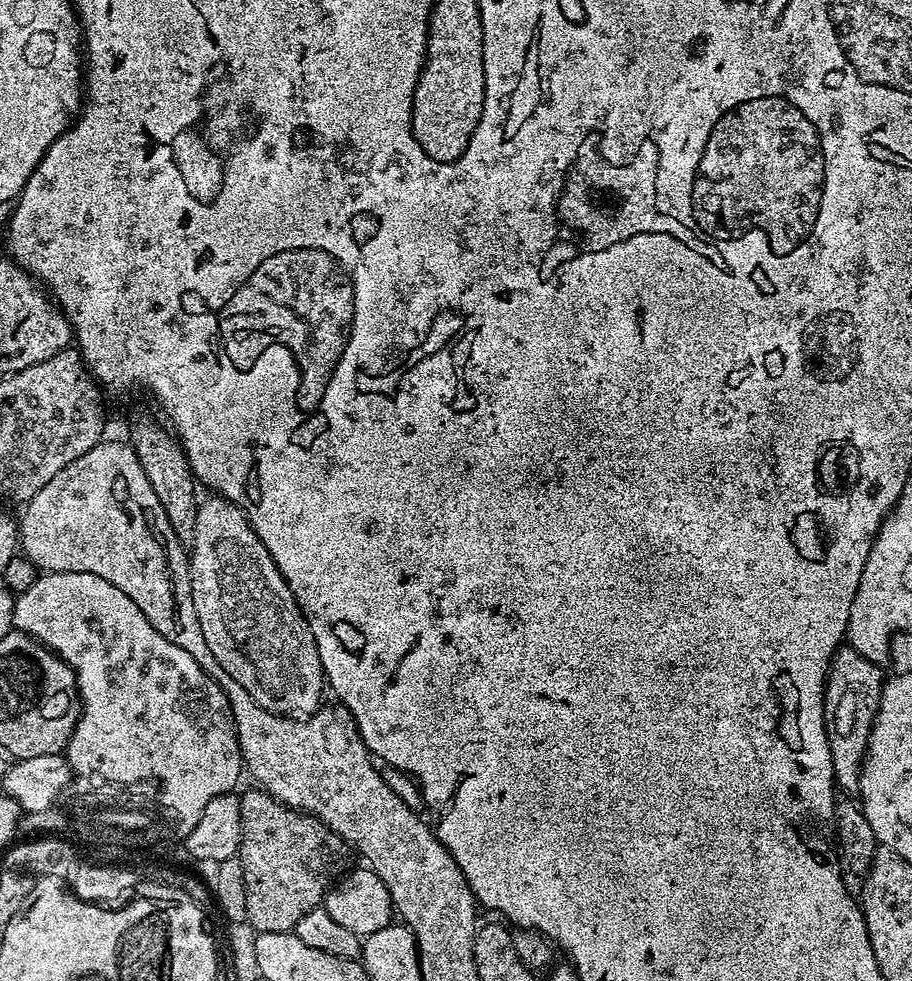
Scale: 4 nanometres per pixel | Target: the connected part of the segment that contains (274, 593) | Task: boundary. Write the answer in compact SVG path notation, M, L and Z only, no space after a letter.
M212 494L209 497L209 500L201 499L196 505L194 538L190 545L190 551L192 551L192 616L196 623L201 626L202 635L206 638L206 644L209 646L211 653L214 654L214 657L216 657L219 666L222 666L227 679L232 684L233 682L236 683L245 692L243 695L249 701L251 701L250 699L253 700L251 703L255 707L264 708L267 712L275 714L275 716L290 716L293 718L312 716L317 708L321 707L322 700L320 700L320 695L326 692L324 671L322 670L322 662L318 658L318 646L314 642L314 634L310 634L310 626L306 622L306 618L302 614L302 610L298 606L290 586L286 586L286 582L282 578L274 558L270 558L266 546L262 546L258 534L254 534L254 530L250 526L244 511L236 504L231 504L230 501L225 500L222 496Z

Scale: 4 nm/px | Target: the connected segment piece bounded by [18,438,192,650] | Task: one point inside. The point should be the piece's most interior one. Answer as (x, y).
(89, 518)

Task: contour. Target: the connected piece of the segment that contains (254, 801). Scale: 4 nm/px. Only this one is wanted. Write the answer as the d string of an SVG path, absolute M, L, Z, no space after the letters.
M259 786L240 792L238 797L241 804L238 857L244 868L247 922L257 933L291 932L298 918L321 907L328 889L345 871L344 839L316 817L288 808Z

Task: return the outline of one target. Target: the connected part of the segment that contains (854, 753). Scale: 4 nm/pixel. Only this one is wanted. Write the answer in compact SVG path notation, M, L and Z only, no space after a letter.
M841 646L832 655L832 662L828 666L828 678L824 681L824 729L830 746L830 762L834 766L837 785L848 794L856 794L860 790L860 765L864 763L870 730L880 705L880 694L886 679L885 673L880 672L883 672L881 665L862 658L858 650Z

